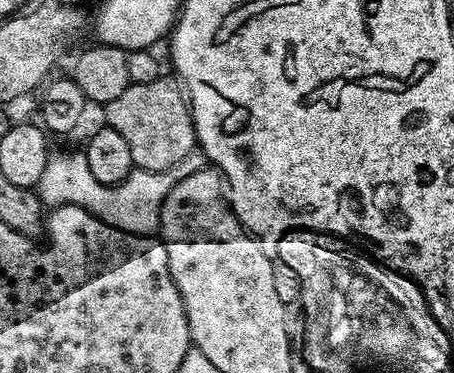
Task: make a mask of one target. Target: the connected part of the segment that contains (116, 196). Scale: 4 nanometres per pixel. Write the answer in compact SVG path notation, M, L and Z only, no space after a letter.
M196 148L189 152L182 160L177 160L173 168L164 170L132 169L131 175L115 186L101 184L101 180L93 180L93 172L89 172L86 153L79 154L55 154L52 153L45 164L45 172L41 172L41 180L37 187L37 193L48 207L56 206L80 206L85 208L93 216L100 218L105 224L115 226L130 234L151 236L159 229L159 217L161 216L161 204L165 196L185 176L204 169L208 160L203 151Z

